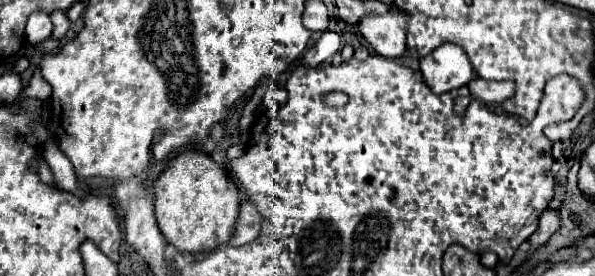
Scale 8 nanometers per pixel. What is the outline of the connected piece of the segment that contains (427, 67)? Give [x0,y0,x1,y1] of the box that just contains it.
[420,45,478,95]

